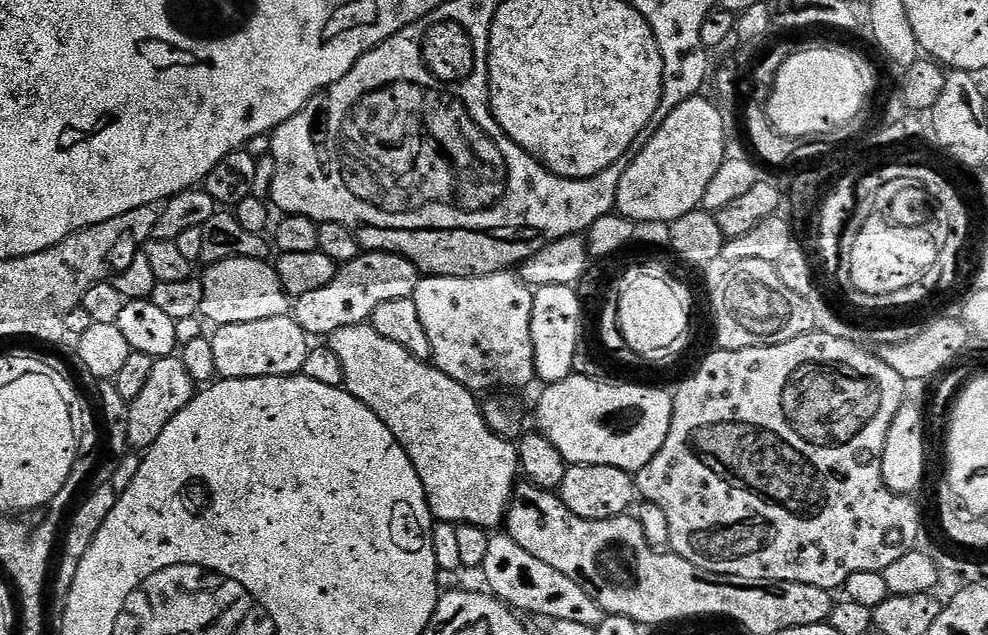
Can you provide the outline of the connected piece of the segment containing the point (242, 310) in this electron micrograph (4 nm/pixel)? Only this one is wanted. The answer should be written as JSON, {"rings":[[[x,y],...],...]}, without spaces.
{"rings":[[[234,258],[223,260],[211,265],[208,273],[202,276],[204,293],[200,312],[205,321],[213,320],[213,325],[237,324],[238,322],[262,322],[262,318],[278,318],[287,316],[290,312],[290,297],[278,278],[275,267],[268,260],[255,260],[254,258]]]}

